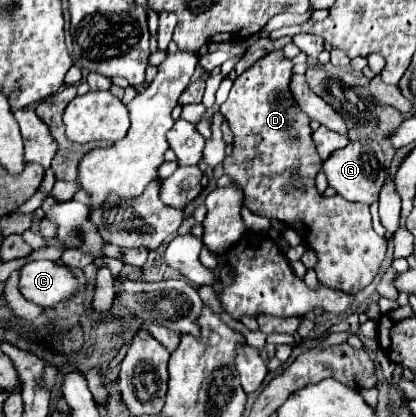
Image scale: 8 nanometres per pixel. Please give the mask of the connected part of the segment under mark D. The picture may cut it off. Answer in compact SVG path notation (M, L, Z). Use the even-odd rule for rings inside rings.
M274 51L264 59L256 61L246 73L242 73L230 93L228 99L220 105L220 113L230 123L234 143L232 153L224 159L224 173L244 189L244 205L256 213L270 219L278 219L288 227L294 227L302 241L316 251L318 263L314 267L318 281L326 287L340 289L346 293L358 293L372 283L378 275L378 269L386 257L386 237L380 237L372 229L370 207L359 202L349 202L336 194L324 197L314 187L314 177L322 169L322 159L312 141L310 117L304 115L296 101L290 95L288 83L292 77L292 63L282 55L282 51Z

